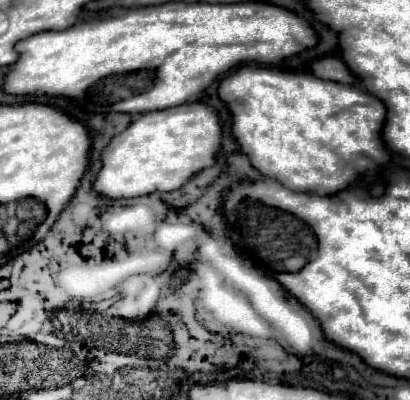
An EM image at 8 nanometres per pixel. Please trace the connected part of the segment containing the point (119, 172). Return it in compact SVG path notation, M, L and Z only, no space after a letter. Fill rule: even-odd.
M183 103L173 109L153 111L135 119L123 133L111 139L103 151L103 169L95 191L103 197L139 197L155 191L175 191L199 171L217 163L223 123L207 103Z

